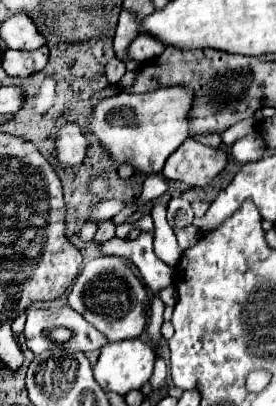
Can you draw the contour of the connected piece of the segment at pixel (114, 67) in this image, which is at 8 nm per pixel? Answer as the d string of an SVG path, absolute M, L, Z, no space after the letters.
M113 58L113 60L107 64L107 68L105 68L105 74L107 74L107 80L109 80L111 84L119 84L121 76L125 74L125 64L123 64L121 60Z

